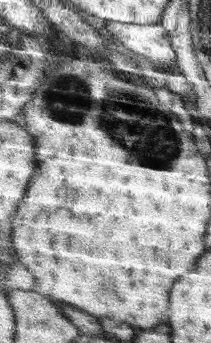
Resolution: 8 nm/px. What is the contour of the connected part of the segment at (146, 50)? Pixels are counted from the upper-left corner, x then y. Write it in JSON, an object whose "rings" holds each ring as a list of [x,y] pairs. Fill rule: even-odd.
{"rings":[[[111,20],[106,28],[131,51],[149,58],[161,73],[177,66],[178,54],[163,22],[143,25]]]}

